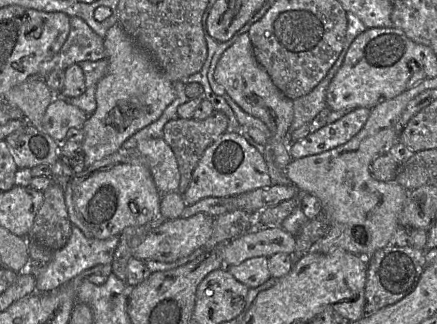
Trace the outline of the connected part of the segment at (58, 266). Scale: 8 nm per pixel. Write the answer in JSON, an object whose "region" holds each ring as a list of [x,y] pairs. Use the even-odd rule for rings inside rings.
{"region":[[[72,225],[71,235],[67,244],[63,248],[54,251],[52,260],[46,266],[34,267],[36,271],[36,292],[52,292],[85,270],[97,265],[112,265],[114,253],[119,245],[119,241],[120,235],[105,240],[88,238],[78,227]]]}

